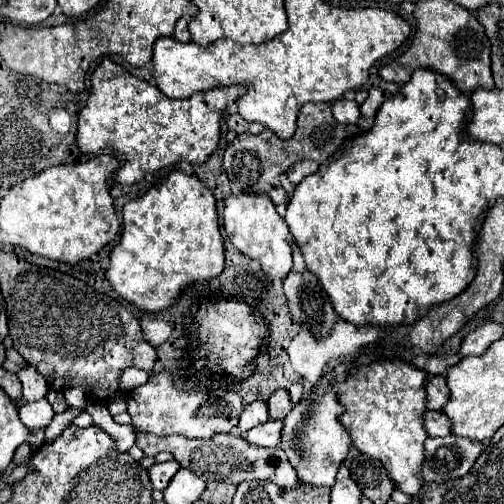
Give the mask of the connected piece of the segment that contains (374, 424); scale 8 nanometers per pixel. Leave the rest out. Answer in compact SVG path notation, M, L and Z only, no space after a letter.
M374 362L358 370L350 370L350 376L338 388L338 398L346 408L340 416L342 424L350 430L352 444L384 464L390 470L390 478L404 494L410 498L424 492L422 464L426 460L424 440L428 432L424 430L426 412L426 372L418 370L406 362Z

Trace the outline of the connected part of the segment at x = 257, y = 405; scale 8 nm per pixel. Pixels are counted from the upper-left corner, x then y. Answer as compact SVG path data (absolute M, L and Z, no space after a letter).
M258 400L258 402L252 402L252 404L246 404L244 406L244 412L240 416L240 422L238 422L238 430L244 432L252 426L258 426L258 424L264 424L268 422L268 404Z

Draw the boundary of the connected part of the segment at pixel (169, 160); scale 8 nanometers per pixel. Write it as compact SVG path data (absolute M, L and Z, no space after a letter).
M104 58L92 74L92 94L78 114L78 146L82 152L110 148L120 154L122 168L116 180L134 184L142 174L174 166L182 160L202 164L216 150L220 140L220 122L230 102L236 102L246 88L228 86L194 94L186 100L172 100L156 86L132 76L120 64Z

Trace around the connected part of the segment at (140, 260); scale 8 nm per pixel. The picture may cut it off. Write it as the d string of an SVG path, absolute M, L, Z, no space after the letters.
M182 170L171 171L164 184L153 186L142 196L128 202L122 210L124 226L120 242L110 252L110 266L106 278L112 288L130 304L146 312L160 312L176 304L182 290L198 280L212 280L224 270L224 242L220 236L216 198L212 190L198 178Z

